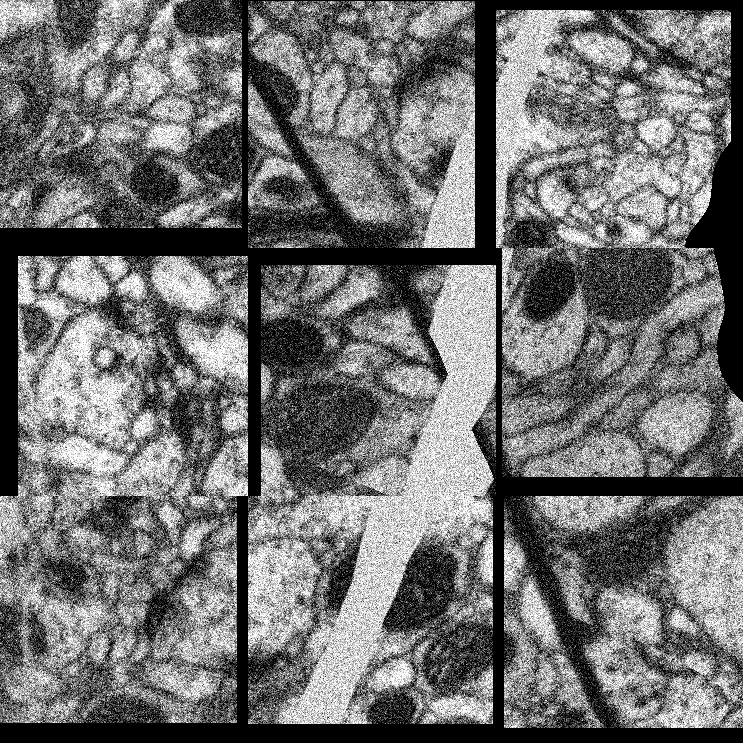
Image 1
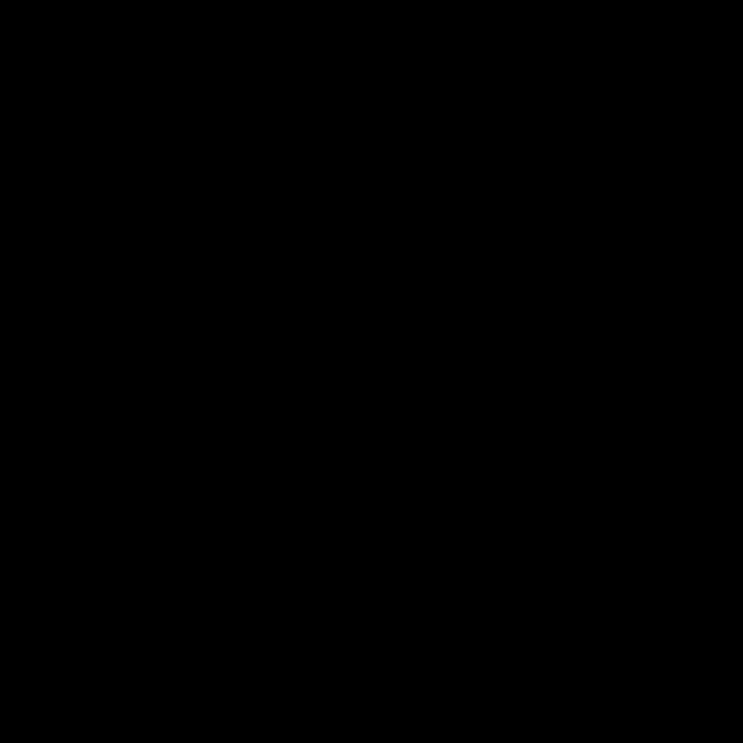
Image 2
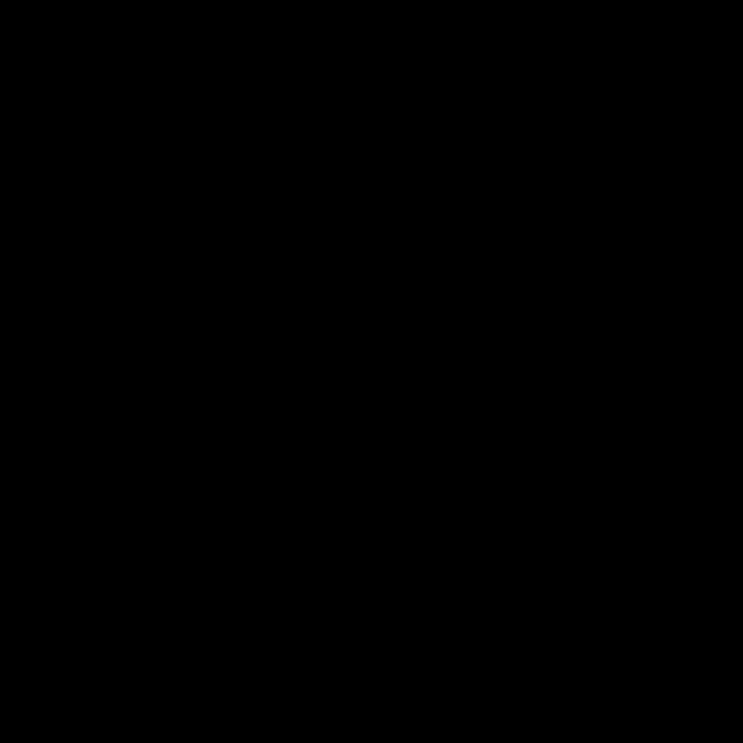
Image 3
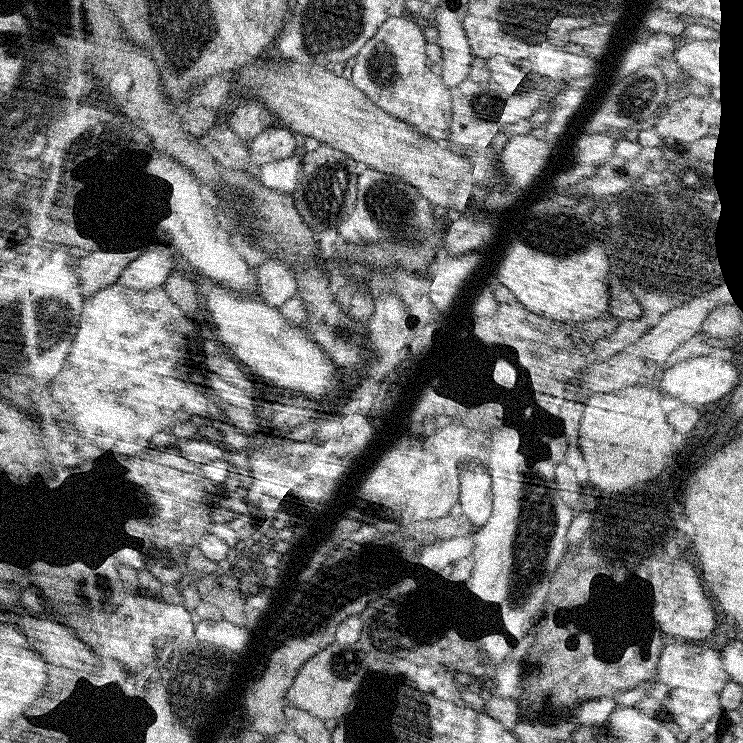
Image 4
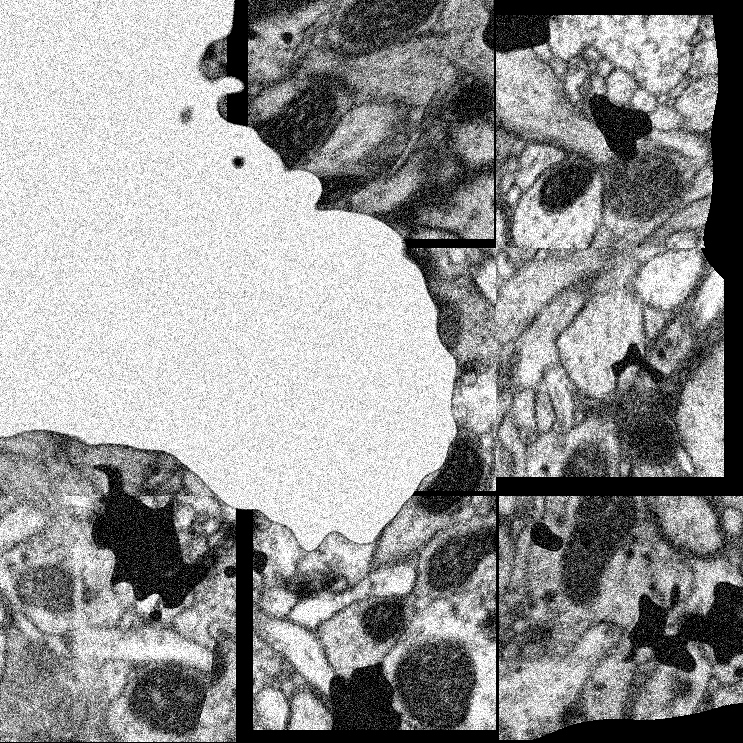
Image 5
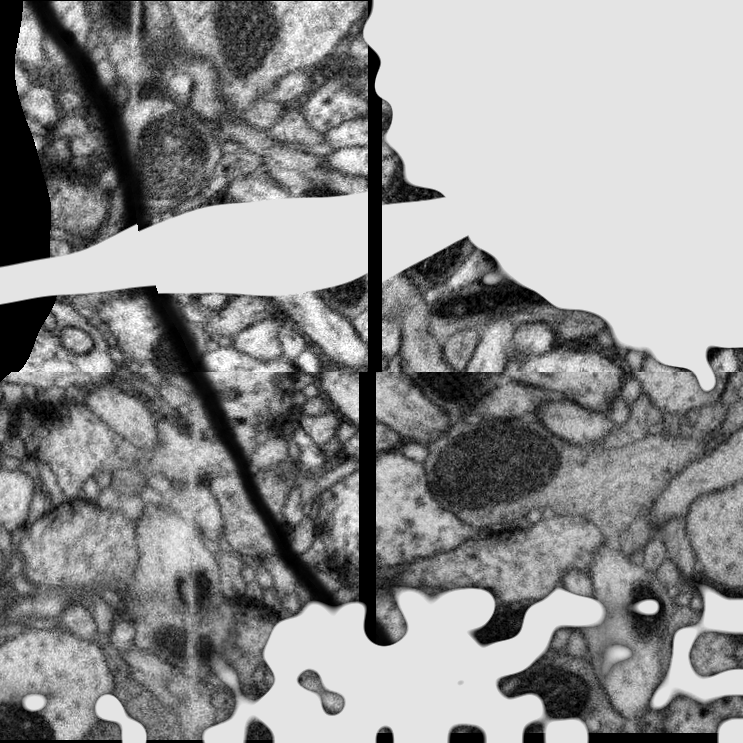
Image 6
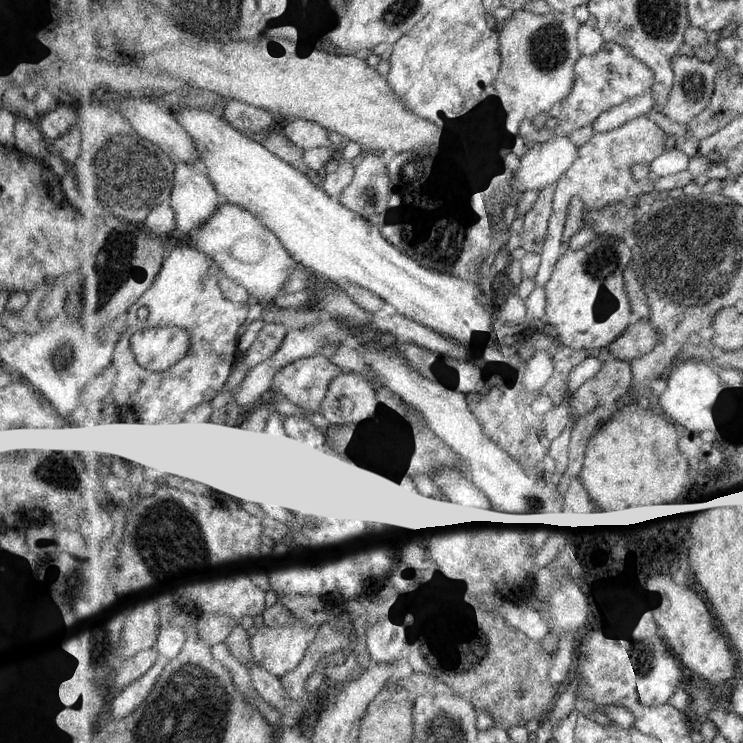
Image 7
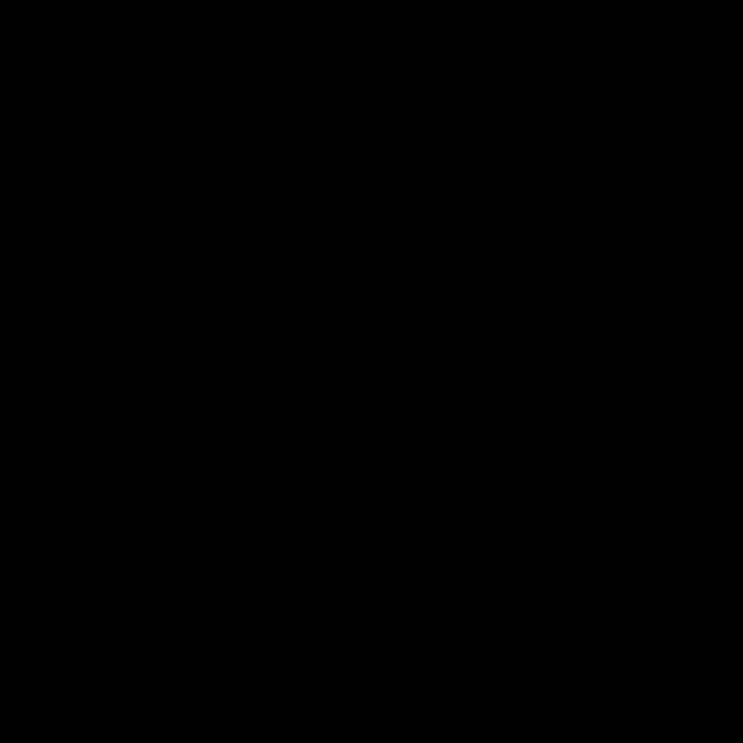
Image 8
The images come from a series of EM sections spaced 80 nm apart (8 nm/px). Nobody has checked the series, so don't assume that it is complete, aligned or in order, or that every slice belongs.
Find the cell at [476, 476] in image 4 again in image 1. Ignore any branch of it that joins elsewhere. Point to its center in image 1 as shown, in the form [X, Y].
[510, 567]

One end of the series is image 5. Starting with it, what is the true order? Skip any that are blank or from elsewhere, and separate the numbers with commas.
5, 1, 6, 4, 7

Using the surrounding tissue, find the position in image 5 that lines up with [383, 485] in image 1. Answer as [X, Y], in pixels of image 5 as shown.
[492, 392]

